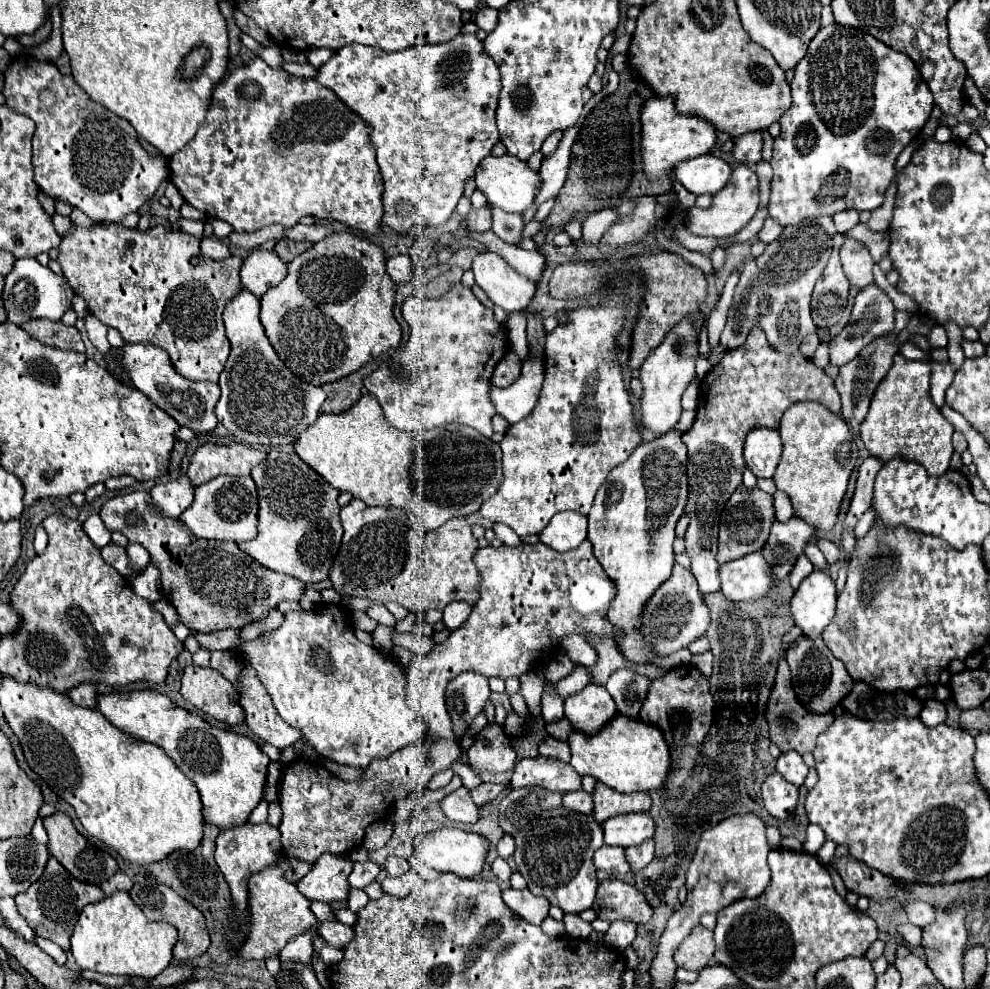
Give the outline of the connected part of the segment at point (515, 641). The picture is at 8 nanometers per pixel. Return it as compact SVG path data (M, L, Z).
M540 541L536 545L504 545L500 549L488 545L478 549L474 563L480 569L482 587L470 617L462 627L452 631L444 643L408 667L406 689L410 697L420 701L428 723L426 735L406 749L396 751L392 757L372 761L362 777L352 783L338 779L314 761L294 759L288 763L282 771L282 821L278 827L286 857L314 863L324 853L344 855L352 851L362 845L366 827L386 817L396 801L408 797L408 793L428 789L428 781L438 771L452 767L452 761L462 755L462 747L448 716L444 691L456 675L474 671L486 677L520 677L538 667L546 655L558 651L560 641L570 633L616 635L616 627L606 619L608 609L602 609L610 607L610 603L604 605L602 601L616 597L616 585L598 565L588 541L566 553L558 553Z

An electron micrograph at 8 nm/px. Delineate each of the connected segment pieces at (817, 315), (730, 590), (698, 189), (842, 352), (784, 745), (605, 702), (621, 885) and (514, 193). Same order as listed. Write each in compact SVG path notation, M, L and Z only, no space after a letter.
M834 235L834 249L830 255L830 261L822 273L822 279L814 287L812 295L812 317L818 327L832 327L840 321L846 303L848 303L848 291L850 281L846 279L842 265L840 265L840 245L844 241L844 235Z
M750 553L736 561L728 561L720 567L722 593L730 601L760 599L772 589L770 567L762 553Z
M714 155L694 157L692 161L684 161L684 165L676 165L676 181L682 183L690 193L718 193L730 177L732 167Z
M878 285L864 287L856 295L856 303L854 303L854 309L852 309L852 315L850 315L850 323L828 343L830 363L838 365L838 367L846 365L848 361L852 361L860 353L860 349L864 345L868 345L870 341L874 341L882 335L888 335L892 329L894 329L894 305L892 305L890 297Z
M782 659L778 663L778 675L776 675L776 683L772 689L772 695L768 699L766 705L766 719L770 725L770 741L774 745L778 745L780 751L798 751L800 755L804 753L812 753L816 747L816 737L828 729L828 725L832 725L834 715L826 713L826 715L818 715L818 713L808 713L808 709L804 709L804 705L800 705L792 683L790 683L790 669L786 659Z
M588 685L580 693L566 697L564 715L576 731L598 733L616 715L616 705L604 687Z
M608 877L600 883L598 895L596 895L594 909L600 919L616 921L616 919L628 919L634 923L648 923L652 917L652 907L648 905L646 897L640 889L634 885Z
M488 155L476 169L476 187L486 195L492 207L500 207L512 213L524 213L536 197L536 185L540 185L540 173L532 171L526 161L520 161L512 155L494 157Z

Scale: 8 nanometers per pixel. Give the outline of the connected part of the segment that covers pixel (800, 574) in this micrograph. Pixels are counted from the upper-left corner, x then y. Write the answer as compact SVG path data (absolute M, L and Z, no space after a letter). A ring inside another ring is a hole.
M800 557L798 561L796 561L796 565L794 565L794 569L792 569L792 573L790 573L790 585L796 589L810 573L814 571L814 567L812 567L812 563L808 561L808 557Z

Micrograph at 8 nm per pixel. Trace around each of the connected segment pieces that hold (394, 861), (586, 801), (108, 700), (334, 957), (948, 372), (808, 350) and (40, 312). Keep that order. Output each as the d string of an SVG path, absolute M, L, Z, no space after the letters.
M388 857L384 869L388 871L390 877L398 877L408 871L408 863L406 863L406 859L400 859L400 857Z
M572 791L572 793L566 793L564 795L564 807L572 809L572 811L578 811L578 813L592 813L592 795L586 793L586 791Z
M158 691L98 695L96 711L100 711L120 731L154 743L166 751L176 767L198 787L206 823L212 823L218 829L240 825L260 803L270 759L250 737L214 727L200 715L176 707L176 703Z
M320 937L314 939L314 949L320 953L320 957L324 959L326 965L334 965L334 963L342 961L342 957L344 957L344 951L342 949L334 949L330 945L324 945L324 941Z
M950 361L948 363L932 363L930 387L932 387L932 401L936 407L944 407L944 393L952 383L954 373L956 373L956 369Z
M812 333L812 335L804 337L804 341L802 341L802 345L800 345L800 353L802 353L804 357L812 359L812 353L818 349L818 345L820 345L820 341L818 341L816 333Z
M18 259L14 269L6 275L4 283L4 309L6 317L14 325L24 325L30 319L52 319L60 321L64 311L70 307L74 297L72 287L62 275L56 275L36 259Z

